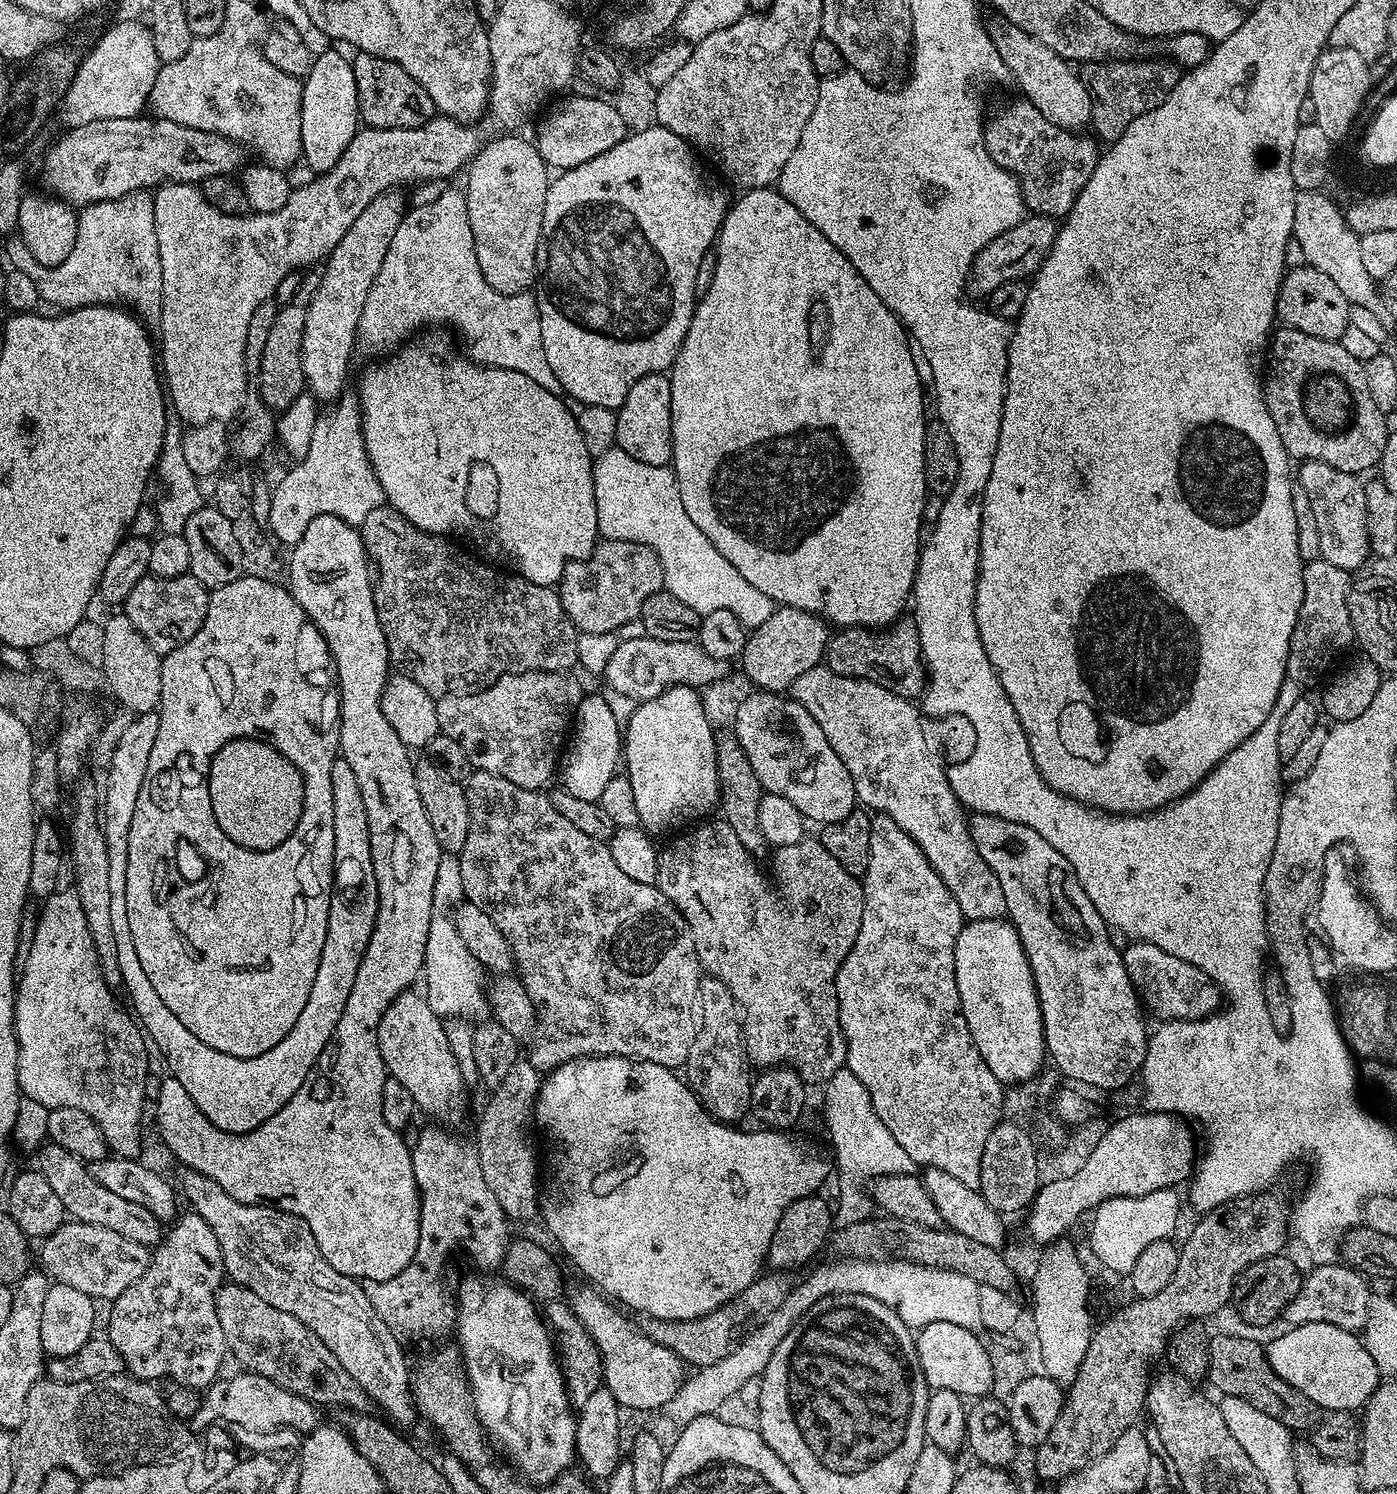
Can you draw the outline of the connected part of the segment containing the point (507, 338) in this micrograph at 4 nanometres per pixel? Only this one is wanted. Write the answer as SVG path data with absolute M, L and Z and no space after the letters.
M449 186L442 198L430 205L405 211L398 230L394 230L394 239L390 241L390 250L386 250L382 270L378 270L370 286L370 294L366 294L358 344L370 355L379 357L381 354L395 353L402 342L411 337L408 335L415 328L424 328L427 324L449 324L460 331L468 347L467 355L476 363L489 368L518 370L518 374L526 374L526 378L538 386L559 393L560 383L558 378L554 378L554 370L550 370L550 362L546 362L546 350L542 350L540 312L535 306L516 308L516 302L494 291L490 282L482 278L482 266L478 266L478 254L474 254L474 230L470 230L467 195L463 191L455 192L455 187Z

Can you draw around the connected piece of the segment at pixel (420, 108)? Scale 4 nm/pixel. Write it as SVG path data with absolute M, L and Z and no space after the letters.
M356 52L351 57L357 87L359 119L370 128L417 128L437 115L436 103L402 66L374 54Z

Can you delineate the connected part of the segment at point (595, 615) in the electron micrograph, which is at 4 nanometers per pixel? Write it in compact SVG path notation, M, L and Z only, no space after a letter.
M601 539L584 560L568 564L558 585L560 601L572 625L590 634L619 633L635 621L642 602L664 588L662 562L656 552L636 540Z

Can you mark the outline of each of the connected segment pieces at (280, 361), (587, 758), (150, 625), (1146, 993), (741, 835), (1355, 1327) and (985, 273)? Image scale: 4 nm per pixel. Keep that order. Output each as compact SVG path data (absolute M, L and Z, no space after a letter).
M308 270L303 273L300 289L292 302L277 307L274 322L270 322L270 334L266 334L266 346L262 346L260 359L260 400L265 409L281 414L305 389L302 370L302 330L306 330L306 310L310 298L320 281L320 272Z
M585 695L576 708L570 739L558 761L558 780L560 776L563 791L574 794L574 798L586 798L586 802L599 802L602 790L610 783L610 778L617 775L621 764L622 726L603 695Z
M145 574L130 590L122 605L122 614L134 622L134 630L150 642L155 652L165 653L177 648L182 642L194 638L206 618L209 589L191 574L161 580L159 576Z
M1132 940L1129 945L1123 949L1126 974L1130 974L1136 995L1149 1013L1152 1011L1154 1015L1161 1016L1159 1019L1164 1022L1203 1020L1221 1007L1220 987L1205 972L1198 970L1198 966L1182 962L1182 958L1166 954L1166 950L1148 945L1144 940Z
M735 731L716 732L716 769L720 783L719 815L728 823L730 830L738 834L738 842L742 842L742 846L753 858L767 857L770 852L769 843L762 834L762 826L758 826L762 789L758 774L754 774L754 766L750 766L750 758L746 758L746 750L742 750L742 742L738 742Z
M1333 1262L1313 1267L1313 1272L1303 1277L1297 1297L1283 1313L1283 1319L1292 1326L1306 1323L1329 1323L1355 1334L1363 1333L1368 1322L1368 1307L1374 1292L1368 1289L1369 1281L1343 1262Z
M1032 214L1021 220L1018 226L998 234L998 238L991 240L972 259L972 269L968 271L967 291L973 297L986 298L1002 282L1010 282L1011 280L1027 281L1035 276L1036 271L1042 266L1042 262L1054 246L1057 231L1058 224L1053 217Z

